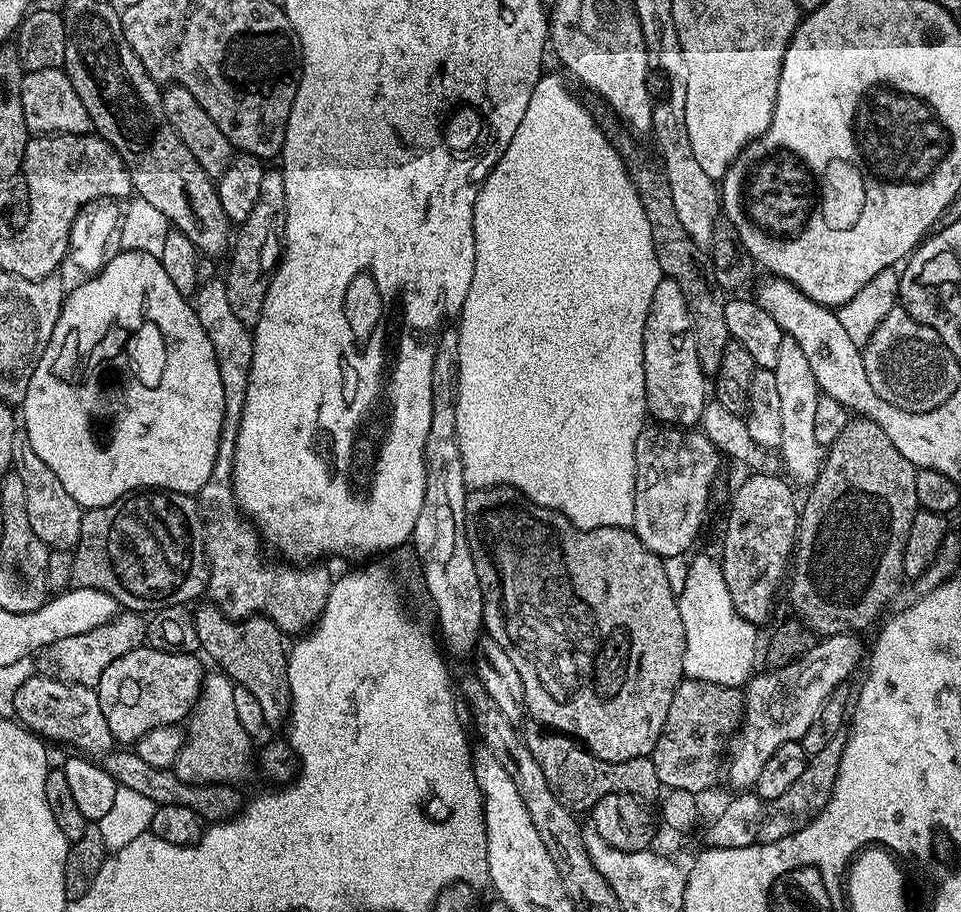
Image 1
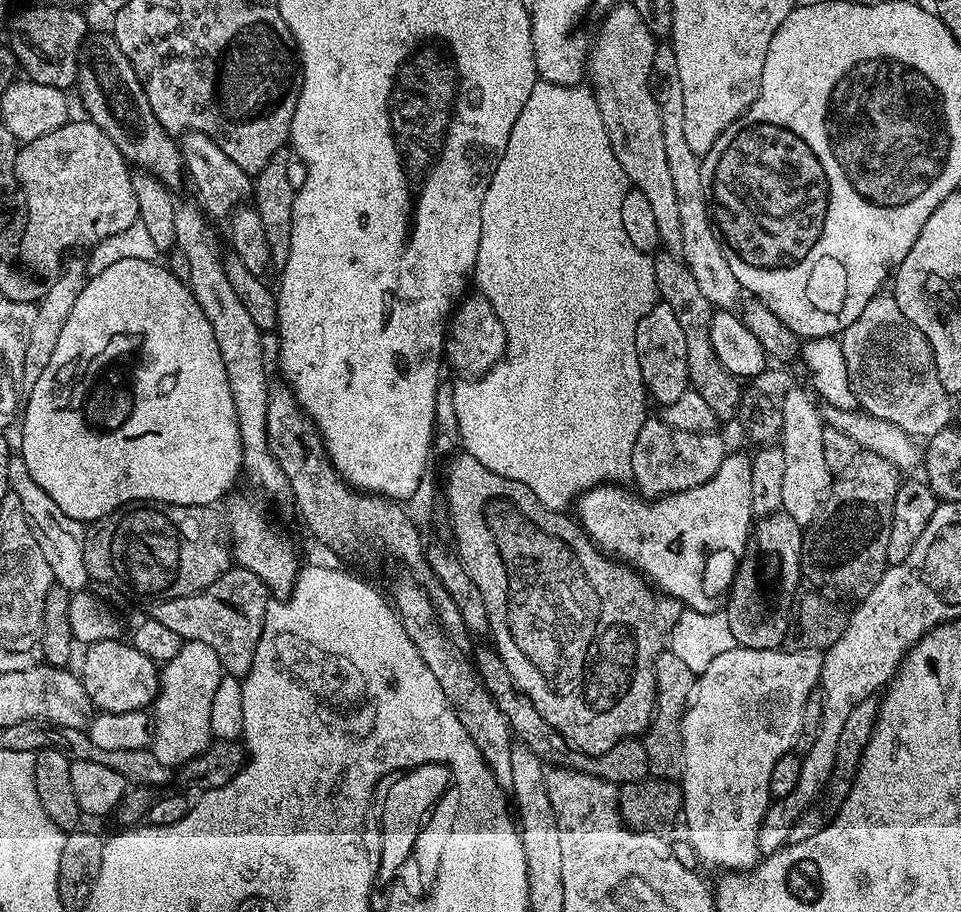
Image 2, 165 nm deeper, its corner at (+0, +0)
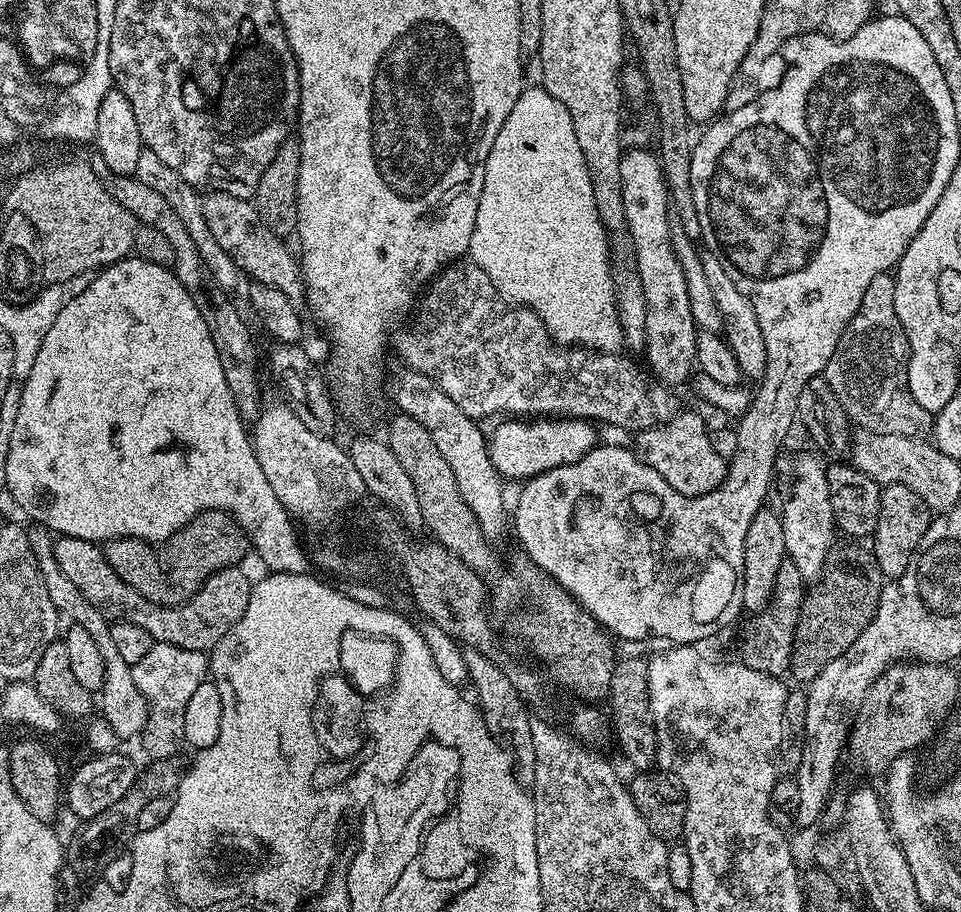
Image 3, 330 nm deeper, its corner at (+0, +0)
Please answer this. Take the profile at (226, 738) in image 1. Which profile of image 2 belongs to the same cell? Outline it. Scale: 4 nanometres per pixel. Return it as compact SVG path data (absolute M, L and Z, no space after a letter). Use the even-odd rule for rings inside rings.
M189 640L159 669L160 691L154 701L154 723L150 751L158 762L179 769L188 760L202 754L213 743L210 730L210 702L222 675L220 659L206 642Z

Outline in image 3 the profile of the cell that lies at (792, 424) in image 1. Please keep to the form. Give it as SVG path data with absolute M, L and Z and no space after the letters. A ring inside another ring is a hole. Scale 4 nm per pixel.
M816 456L795 457L795 472L790 487L792 497L785 502L784 512L780 516L782 530L786 534L787 559L798 566L798 574L802 574L805 582L819 580L824 564L828 561L828 553L834 547L832 535L836 536L838 532L834 514L831 513L829 469L824 468L824 460Z

